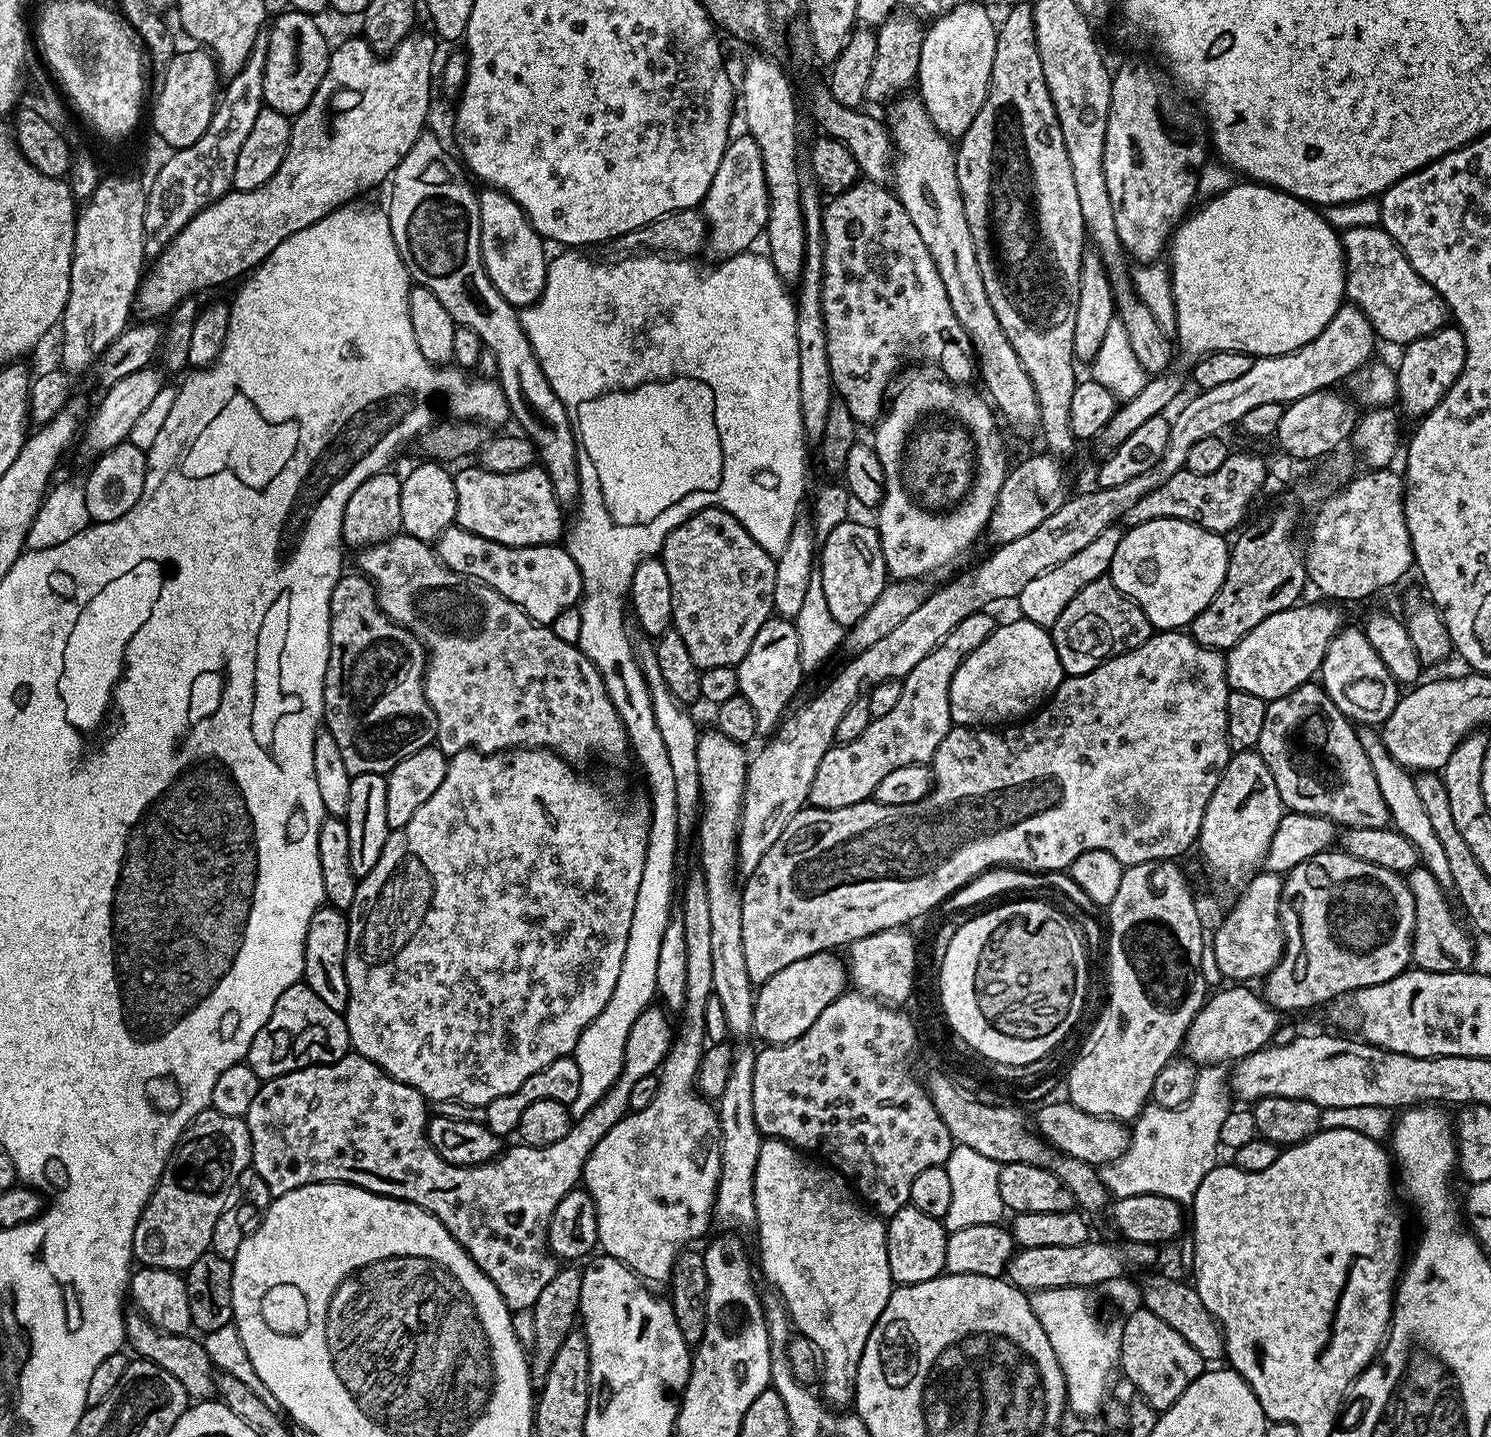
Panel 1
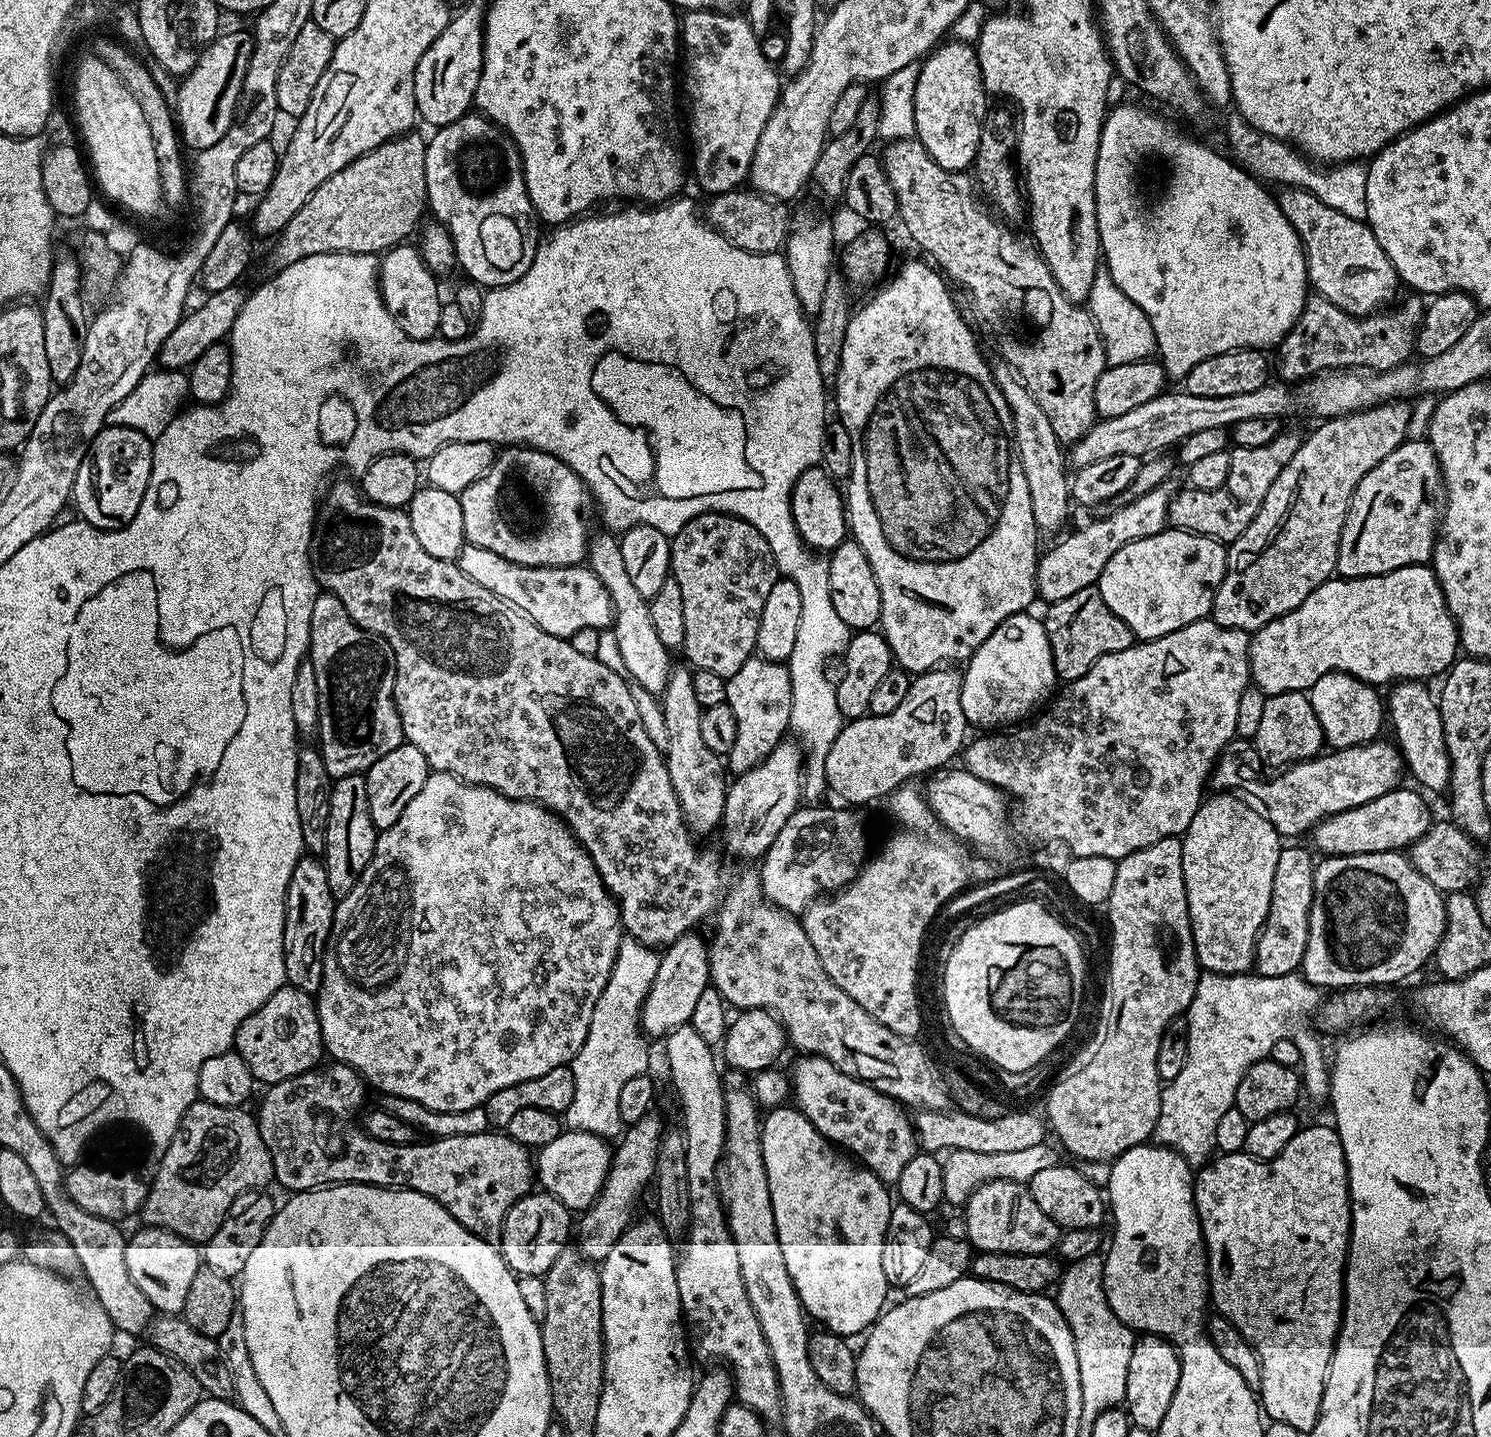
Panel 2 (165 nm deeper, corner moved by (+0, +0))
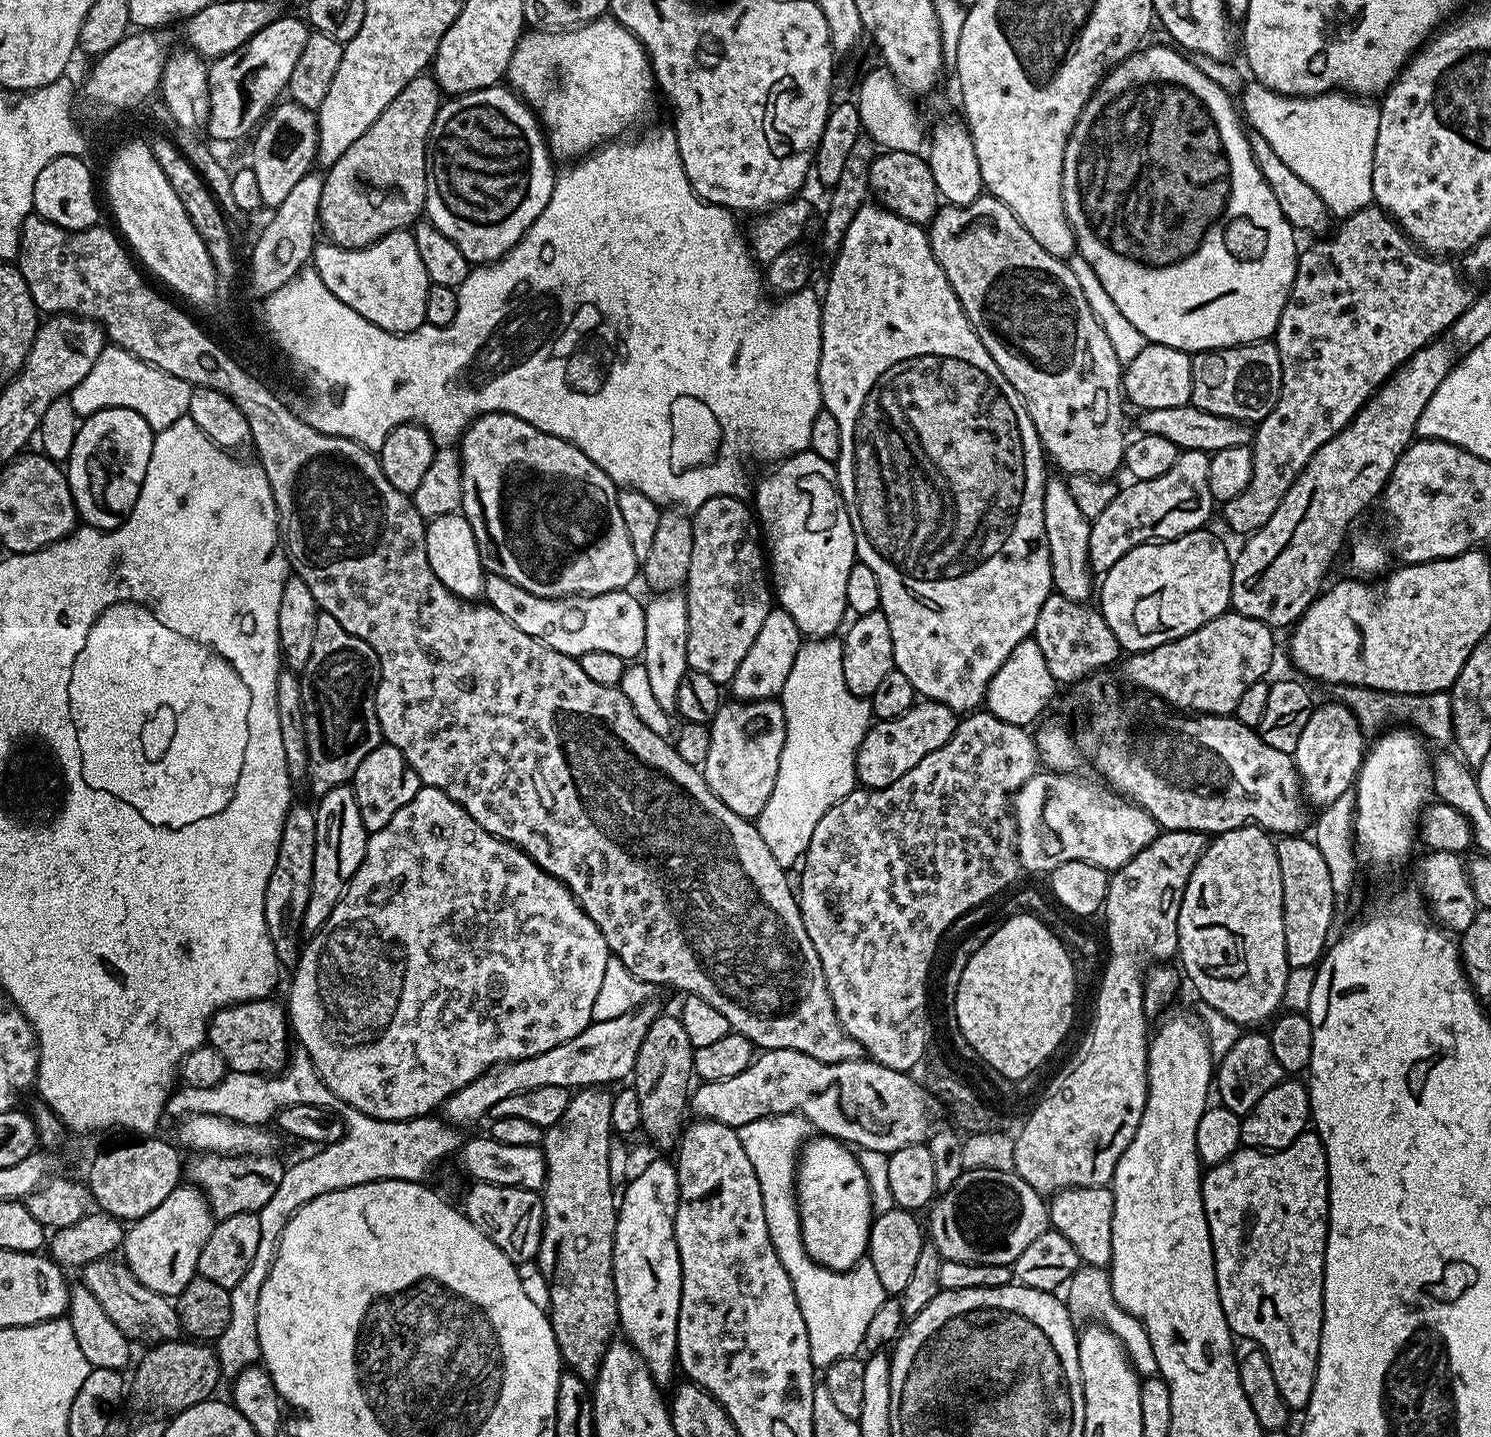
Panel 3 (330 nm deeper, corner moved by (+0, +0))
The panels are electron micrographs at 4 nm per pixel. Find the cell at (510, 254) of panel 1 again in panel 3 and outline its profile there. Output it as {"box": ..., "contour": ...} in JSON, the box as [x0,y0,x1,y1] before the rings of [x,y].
{"box":[424,87,558,266],"contour":[[[511,87],[483,88],[482,90],[474,90],[461,96],[445,99],[441,103],[438,114],[434,118],[434,126],[428,135],[428,173],[426,174],[426,202],[424,203],[427,219],[450,242],[454,242],[455,246],[458,246],[470,265],[479,266],[481,264],[490,264],[493,260],[501,260],[522,239],[526,234],[526,230],[530,230],[530,226],[538,218],[538,214],[542,214],[542,210],[546,210],[546,202],[550,202],[558,175],[557,169],[552,169],[552,164],[554,165],[554,160],[549,153],[548,142],[545,133],[542,131],[537,113],[529,108],[512,91]]]}

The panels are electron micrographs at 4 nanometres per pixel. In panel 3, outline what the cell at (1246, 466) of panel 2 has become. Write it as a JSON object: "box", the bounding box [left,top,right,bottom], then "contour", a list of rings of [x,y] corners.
{"box":[1222,206,1474,534],"contour":[[[1375,206],[1363,208],[1352,216],[1343,217],[1339,224],[1340,229],[1336,233],[1333,231],[1327,238],[1317,239],[1320,240],[1317,244],[1310,245],[1305,252],[1303,249],[1296,257],[1296,273],[1294,274],[1292,289],[1274,333],[1274,343],[1278,350],[1280,369],[1282,370],[1282,386],[1278,394],[1278,402],[1274,406],[1274,410],[1270,410],[1270,414],[1266,414],[1266,418],[1255,425],[1254,443],[1251,445],[1252,457],[1254,458],[1254,474],[1250,478],[1250,486],[1246,486],[1246,490],[1242,490],[1242,494],[1238,494],[1238,498],[1230,498],[1230,502],[1226,502],[1222,506],[1225,522],[1236,532],[1251,534],[1258,531],[1262,526],[1266,526],[1266,522],[1270,522],[1274,510],[1278,510],[1282,498],[1286,498],[1286,490],[1290,490],[1290,486],[1294,486],[1298,474],[1302,474],[1306,462],[1310,462],[1310,458],[1314,458],[1316,451],[1326,442],[1330,442],[1330,438],[1338,435],[1356,417],[1357,412],[1372,399],[1380,385],[1400,365],[1405,364],[1415,352],[1425,348],[1441,334],[1447,333],[1449,326],[1472,305],[1474,299],[1473,285],[1467,279],[1462,278],[1457,265],[1455,268],[1454,265],[1448,264],[1452,262],[1447,259],[1433,258],[1431,255],[1417,250],[1412,241],[1405,236],[1403,230],[1397,226],[1395,220],[1388,213],[1383,212],[1382,209]]]}

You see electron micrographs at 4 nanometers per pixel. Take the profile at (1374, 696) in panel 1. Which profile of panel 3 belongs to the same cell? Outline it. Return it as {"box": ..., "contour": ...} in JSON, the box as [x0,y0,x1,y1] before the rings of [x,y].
{"box":[1294,703,1366,805],"contour":[[[1317,703],[1313,707],[1294,753],[1302,791],[1309,805],[1328,805],[1341,797],[1348,788],[1353,787],[1366,751],[1366,739],[1358,718],[1346,705],[1329,703]]]}

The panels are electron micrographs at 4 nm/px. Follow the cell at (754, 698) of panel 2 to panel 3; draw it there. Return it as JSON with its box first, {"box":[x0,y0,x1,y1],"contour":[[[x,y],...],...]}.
{"box":[702,699,786,818],"contour":[[[779,699],[770,700],[745,700],[743,702],[721,703],[718,714],[713,718],[710,725],[710,750],[706,753],[706,762],[702,766],[704,781],[710,786],[710,790],[717,798],[726,806],[730,806],[730,810],[734,810],[734,814],[755,818],[759,816],[760,811],[766,806],[766,802],[770,802],[770,794],[774,794],[774,782],[778,782],[778,762],[782,758],[782,746],[786,742],[786,718],[784,717],[784,706]]]}

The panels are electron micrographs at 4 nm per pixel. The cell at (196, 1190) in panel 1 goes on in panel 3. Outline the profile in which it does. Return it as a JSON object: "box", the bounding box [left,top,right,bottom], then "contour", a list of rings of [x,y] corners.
{"box":[186,1152,285,1221],"contour":[[[209,1152],[195,1157],[192,1165],[187,1165],[186,1176],[193,1185],[204,1193],[208,1204],[212,1207],[213,1217],[217,1221],[230,1218],[243,1212],[259,1213],[266,1202],[270,1202],[274,1190],[278,1190],[278,1182],[282,1182],[285,1165],[267,1156],[220,1155]]]}

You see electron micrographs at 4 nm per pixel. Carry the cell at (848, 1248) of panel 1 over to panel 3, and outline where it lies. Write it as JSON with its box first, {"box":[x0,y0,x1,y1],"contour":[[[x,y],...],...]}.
{"box":[796,1134,872,1272],"contour":[[[816,1134],[801,1148],[796,1166],[796,1205],[800,1208],[802,1242],[814,1262],[835,1272],[845,1272],[847,1268],[853,1268],[865,1259],[868,1251],[868,1239],[872,1229],[870,1215],[868,1216],[870,1186],[860,1171],[857,1158],[857,1153],[849,1145],[837,1142],[833,1136]]]}

